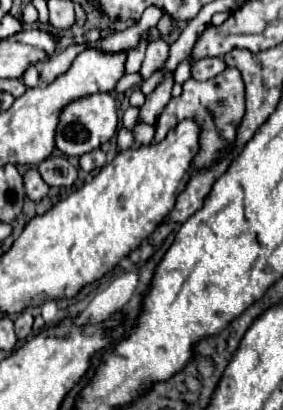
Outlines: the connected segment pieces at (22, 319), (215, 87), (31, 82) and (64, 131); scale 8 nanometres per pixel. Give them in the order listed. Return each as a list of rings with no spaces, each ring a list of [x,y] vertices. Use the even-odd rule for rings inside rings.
[[[28,310],[22,312],[22,314],[16,318],[16,322],[14,322],[14,326],[16,326],[16,336],[18,336],[20,340],[28,338],[28,336],[32,334],[32,324],[34,324],[34,316],[32,316]]]
[[[226,68],[222,74],[206,80],[206,82],[198,82],[198,80],[190,78],[184,82],[182,96],[172,98],[170,104],[160,114],[160,118],[156,122],[154,142],[160,142],[168,134],[168,130],[174,128],[180,120],[194,118],[202,126],[202,134],[200,134],[200,152],[192,166],[196,170],[200,170],[204,166],[214,164],[218,160],[218,156],[224,154],[234,144],[236,130],[242,122],[242,116],[244,116],[244,82],[236,68]]]
[[[30,66],[30,68],[26,70],[22,82],[24,82],[26,86],[30,86],[30,88],[40,86],[40,68],[38,68],[38,66]]]
[[[90,94],[70,102],[62,114],[56,128],[56,148],[66,156],[82,156],[94,148],[100,148],[102,142],[108,142],[116,132],[118,116],[112,94]]]

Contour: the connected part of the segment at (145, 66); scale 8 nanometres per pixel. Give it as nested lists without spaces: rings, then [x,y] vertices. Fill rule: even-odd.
[[[160,38],[160,40],[154,40],[148,44],[146,48],[146,56],[144,56],[144,62],[142,62],[142,68],[140,68],[140,76],[142,80],[148,80],[168,58],[168,44]]]

